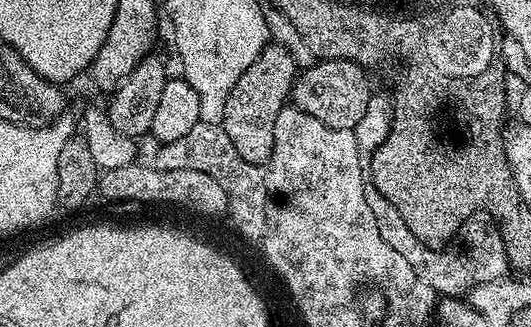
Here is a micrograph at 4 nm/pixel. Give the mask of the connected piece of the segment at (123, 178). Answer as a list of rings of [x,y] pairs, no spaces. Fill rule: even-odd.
[[[133,161],[127,166],[104,171],[99,177],[98,193],[109,200],[179,204],[209,216],[224,215],[227,212],[228,195],[221,184],[205,171],[161,170],[153,164],[147,164]]]

